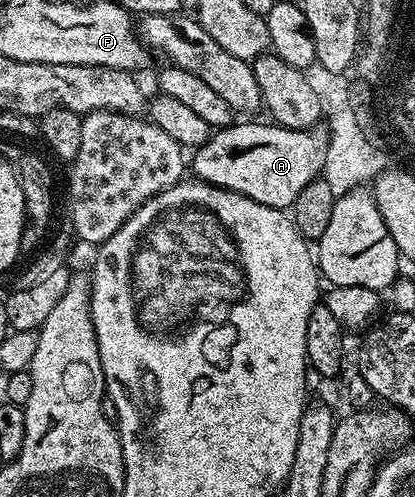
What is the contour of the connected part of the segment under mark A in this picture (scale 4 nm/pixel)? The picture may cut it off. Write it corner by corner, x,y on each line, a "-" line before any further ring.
233,122
226,128
215,129
208,141
191,153
191,175
207,184
254,198
254,202
262,202
262,206
291,209
294,198
321,175
328,133
320,126
289,132
268,124

